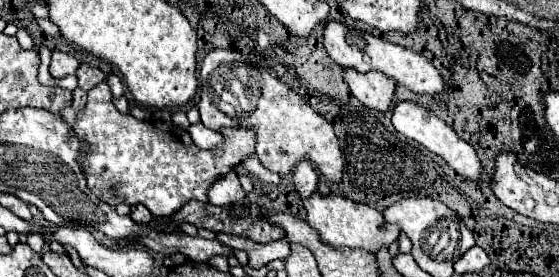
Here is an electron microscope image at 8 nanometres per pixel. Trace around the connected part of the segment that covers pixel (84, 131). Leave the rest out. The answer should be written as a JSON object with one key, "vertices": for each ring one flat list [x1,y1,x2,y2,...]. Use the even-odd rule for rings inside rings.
{"vertices":[[103,82,95,86,95,90,89,90,87,94,87,106,83,112,77,114,75,122,75,134,83,142,83,148,87,152,81,152,79,166,85,174,87,188,103,202,111,204,143,204,151,210,153,216,171,216,175,210,179,210,189,200,203,200,207,202,207,190,209,186,225,176,237,162,241,162,243,156,255,152,255,134,251,130,221,130,225,134,225,142,217,150,201,150,193,144,187,130,177,128,175,124,167,122,143,122,133,116,121,114,115,104,109,86]]}

